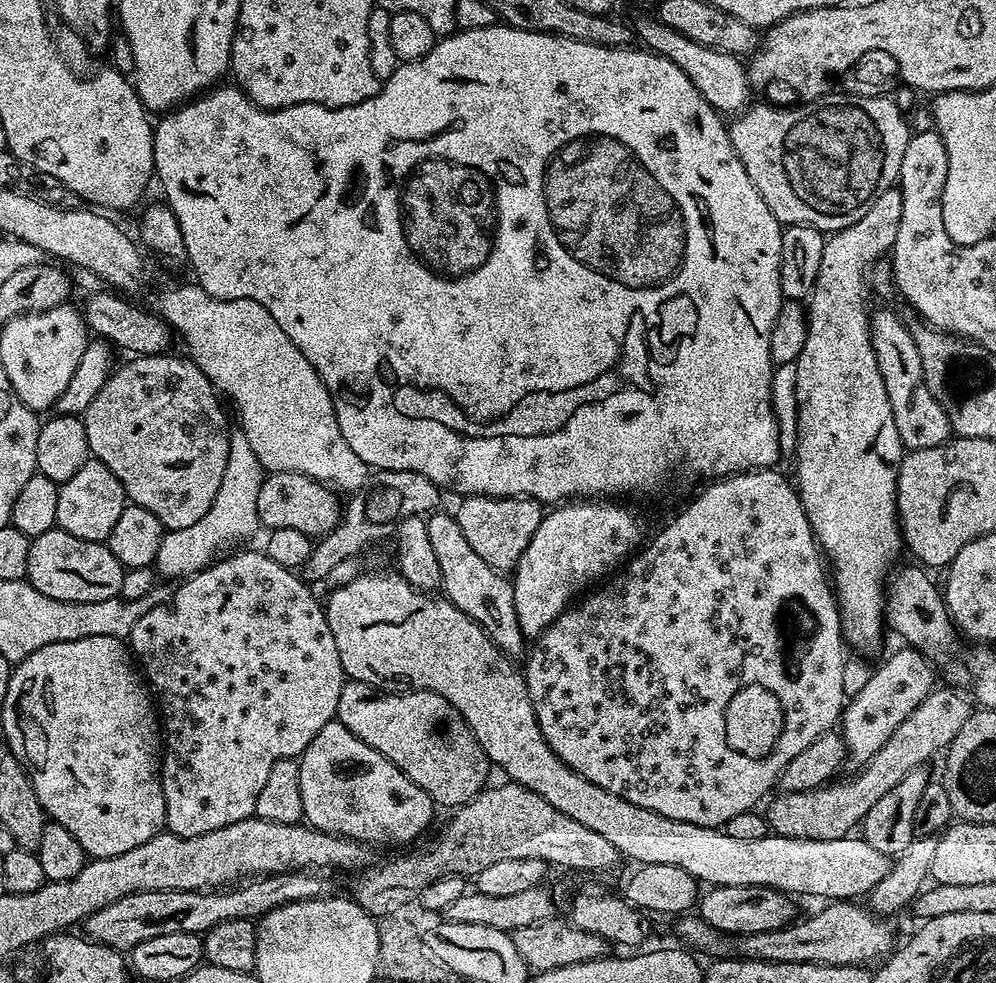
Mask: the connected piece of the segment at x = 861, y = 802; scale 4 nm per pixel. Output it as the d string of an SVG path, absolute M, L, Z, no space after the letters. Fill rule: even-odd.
M943 687L929 692L926 699L909 714L906 722L902 722L902 726L898 726L898 730L890 734L886 746L882 746L882 750L878 750L878 754L874 754L874 758L870 758L870 762L866 762L857 771L860 772L857 776L852 776L849 780L837 779L805 792L781 791L776 794L778 796L773 795L767 801L766 819L769 829L778 836L811 840L833 840L855 833L870 806L874 806L874 802L878 802L882 794L888 793L893 786L898 786L898 782L902 782L902 778L906 778L910 770L927 765L927 760L935 752L943 753L958 730L966 726L968 717L974 711L969 697L964 697L960 693L963 691L955 687Z

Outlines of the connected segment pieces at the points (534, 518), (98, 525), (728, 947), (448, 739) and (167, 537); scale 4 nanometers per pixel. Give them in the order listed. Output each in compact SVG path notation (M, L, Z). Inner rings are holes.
M468 496L459 502L461 504L454 509L454 515L470 547L498 572L515 569L544 517L545 509L540 502L528 497L494 496Z
M89 458L78 470L78 474L74 474L74 478L60 485L56 527L66 534L74 534L74 538L104 542L107 541L110 530L114 530L125 507L126 497L122 482L118 482L118 478L114 478L114 474L106 470L101 460Z
M828 902L823 905L821 912L813 916L797 919L786 928L778 930L766 930L755 932L745 936L731 936L729 932L716 930L714 926L707 924L696 914L684 914L675 921L676 932L680 935L679 943L685 949L693 953L705 952L708 958L718 960L734 960L743 958L745 960L768 960L771 964L859 964L867 965L867 960L879 961L887 957L893 951L892 932L888 929L889 921L877 918L867 907L859 908L856 902Z
M348 680L338 698L336 719L359 740L394 762L410 782L422 786L422 790L430 794L433 805L467 804L484 791L489 783L488 755L446 698L419 690L404 690L401 696L396 692L380 691L384 690L377 690L366 682Z
M239 430L233 431L230 435L230 458L226 458L226 471L223 472L222 482L218 485L218 494L214 494L214 502L210 502L210 510L206 510L206 514L202 514L202 518L198 518L198 522L194 522L194 526L186 526L182 530L173 532L165 531L162 546L158 546L155 571L159 575L161 572L164 575L161 577L164 578L172 578L168 576L187 578L200 572L201 569L213 563L218 554L228 550L223 550L223 548L228 548L231 544L238 543L239 540L248 540L256 531L261 531L262 525L258 518L258 490L262 490L265 475L262 462L258 462L258 454L254 454L250 442L246 442L244 433Z

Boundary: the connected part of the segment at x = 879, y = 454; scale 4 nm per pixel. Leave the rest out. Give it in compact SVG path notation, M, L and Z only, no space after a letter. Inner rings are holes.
M893 186L891 188L887 188L886 191L884 191L881 196L878 197L878 199L870 206L870 210L866 210L866 214L862 214L862 218L858 218L858 222L854 222L854 226L850 226L849 228L843 228L841 232L833 232L827 237L827 239L825 239L824 249L822 250L821 269L818 270L816 283L812 287L810 299L807 301L806 304L806 311L808 314L808 337L806 338L806 346L802 346L802 354L798 357L798 359L796 359L795 363L796 450L794 453L794 459L796 459L796 476L794 475L794 487L796 491L800 493L800 501L802 502L802 506L806 510L806 518L810 522L810 526L812 527L812 533L816 535L816 543L822 549L823 555L827 557L827 559L830 561L830 568L831 571L834 573L834 595L836 597L836 603L840 609L840 631L846 641L847 647L849 649L857 648L857 650L860 652L874 651L875 648L879 646L880 639L883 638L884 632L886 633L886 623L884 615L886 581L889 579L890 573L893 571L894 565L892 566L892 563L894 563L895 560L899 558L900 551L903 553L906 548L904 537L900 531L900 521L896 514L896 472L900 468L900 460L901 458L903 458L906 449L902 441L900 441L900 435L898 434L898 426L894 426L894 410L890 410L890 398L886 398L886 382L882 382L882 370L878 370L878 358L874 358L874 346L872 345L872 326L870 323L870 307L868 308L867 300L868 292L870 296L870 280L869 277L866 275L866 270L871 269L873 265L875 265L877 261L881 259L880 254L882 252L887 253L889 249L891 249L893 242L895 242L898 238L898 222L902 222L902 194L900 193L899 187Z

